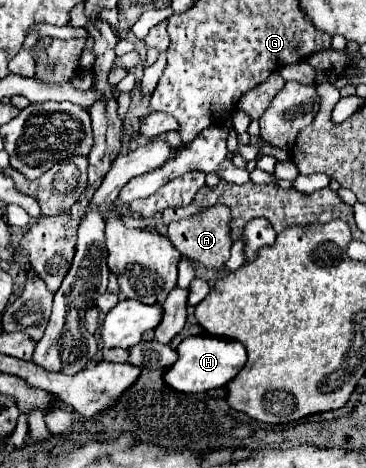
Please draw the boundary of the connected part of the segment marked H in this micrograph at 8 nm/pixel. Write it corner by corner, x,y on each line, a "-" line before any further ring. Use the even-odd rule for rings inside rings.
191,336
185,338
177,348
177,362
171,366
171,370
165,372
165,378
169,386
175,386
175,390
183,390
185,394
191,392
207,392
213,388
221,388
229,384
239,370
247,362
247,350
237,340
225,340
217,336

